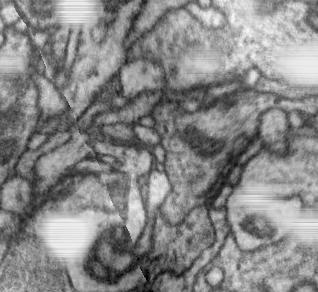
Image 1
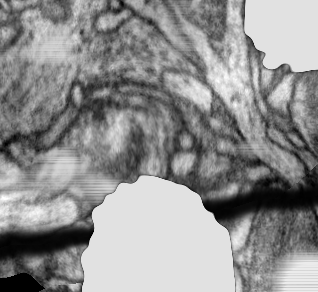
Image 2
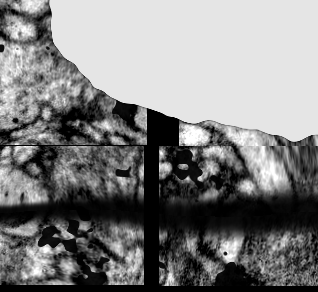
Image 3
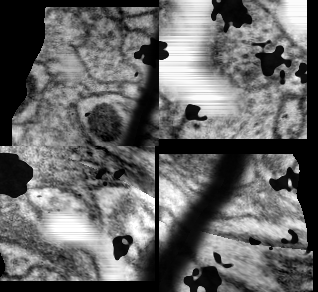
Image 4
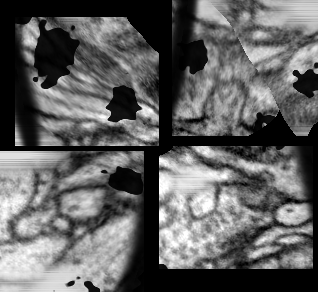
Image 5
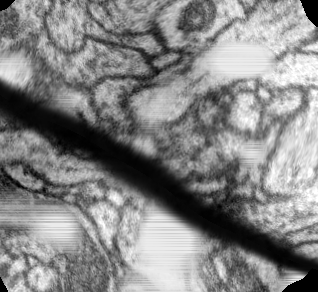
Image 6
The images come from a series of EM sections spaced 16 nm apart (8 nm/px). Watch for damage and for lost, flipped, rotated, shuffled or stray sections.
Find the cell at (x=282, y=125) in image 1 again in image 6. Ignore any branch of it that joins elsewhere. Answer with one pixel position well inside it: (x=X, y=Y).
(x=246, y=108)

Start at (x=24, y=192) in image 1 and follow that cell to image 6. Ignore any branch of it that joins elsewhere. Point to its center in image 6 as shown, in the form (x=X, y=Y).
(x=24, y=176)

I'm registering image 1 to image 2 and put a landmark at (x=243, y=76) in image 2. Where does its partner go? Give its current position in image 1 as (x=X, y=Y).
(x=84, y=50)

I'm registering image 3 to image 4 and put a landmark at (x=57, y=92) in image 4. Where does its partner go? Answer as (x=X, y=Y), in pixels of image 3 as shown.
(x=40, y=262)

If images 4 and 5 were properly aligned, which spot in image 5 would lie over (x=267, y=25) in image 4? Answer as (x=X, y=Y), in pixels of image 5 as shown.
(x=233, y=190)

